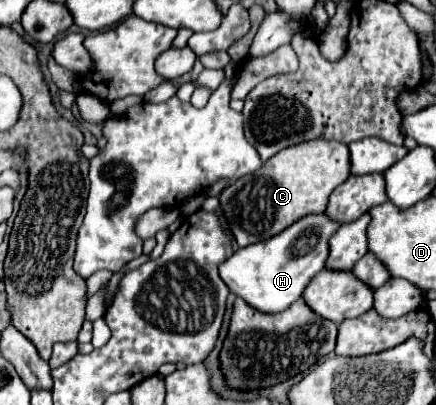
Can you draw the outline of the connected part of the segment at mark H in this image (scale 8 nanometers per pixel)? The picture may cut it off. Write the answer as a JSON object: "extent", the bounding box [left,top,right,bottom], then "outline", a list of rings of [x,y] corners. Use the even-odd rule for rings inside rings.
{"extent":[219,214,341,314],"outline":[[[327,214],[303,216],[277,236],[237,250],[219,266],[219,274],[229,290],[249,302],[249,306],[267,314],[281,312],[299,300],[311,278],[321,272],[329,256],[329,238],[339,226],[341,224],[331,220]]]}

